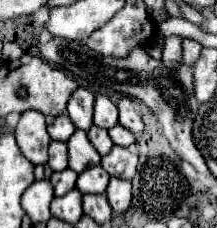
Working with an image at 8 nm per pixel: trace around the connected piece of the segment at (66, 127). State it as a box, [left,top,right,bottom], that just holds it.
[47,114,75,142]

